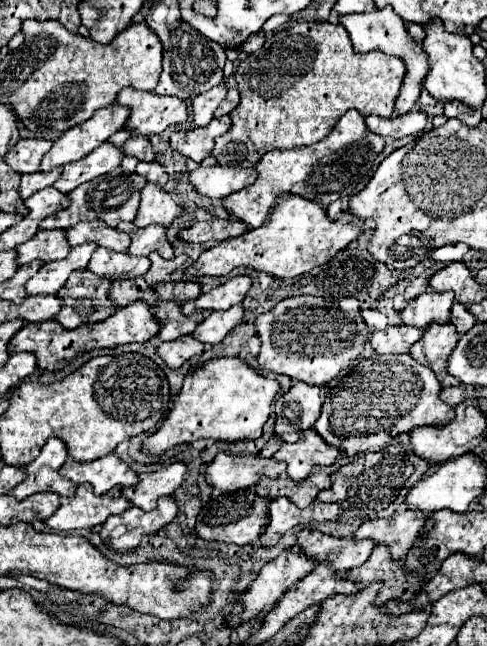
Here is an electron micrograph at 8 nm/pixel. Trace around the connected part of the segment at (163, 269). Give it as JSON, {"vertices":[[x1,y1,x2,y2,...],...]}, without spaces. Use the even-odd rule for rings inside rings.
{"vertices":[[154,252,154,254,148,256,148,260,150,260,150,270,144,274,144,280,146,280,148,286,154,286,158,282,168,282,170,274,174,270,178,270,180,266,184,266,186,260,188,260,188,256,186,254,178,254,172,260,162,260,158,256,158,252]]}

